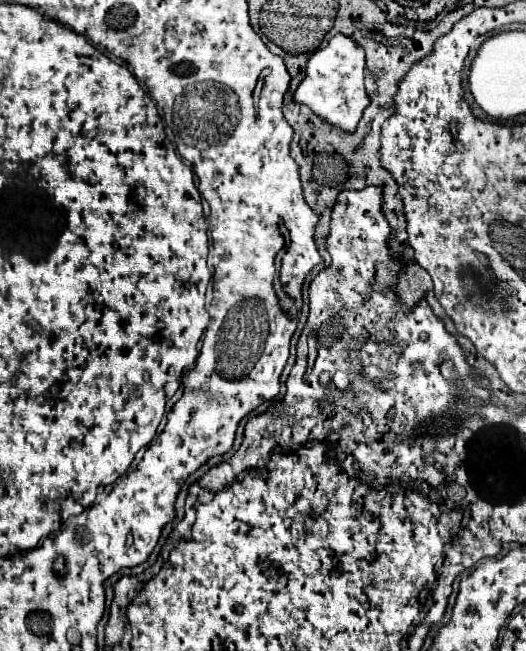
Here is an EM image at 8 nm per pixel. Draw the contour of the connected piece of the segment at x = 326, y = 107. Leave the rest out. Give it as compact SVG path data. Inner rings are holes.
M344 34L334 36L326 48L310 56L306 78L296 88L294 102L306 104L308 108L312 108L316 116L324 118L326 122L346 132L354 132L362 118L364 108L370 104L370 98L364 88L364 66L366 66L364 50Z

